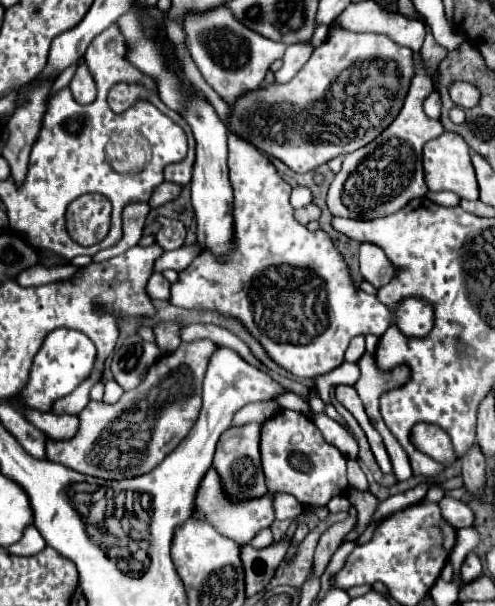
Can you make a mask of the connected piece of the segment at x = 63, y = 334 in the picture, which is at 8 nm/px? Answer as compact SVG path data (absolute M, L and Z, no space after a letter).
M55 329L45 337L39 353L33 359L31 375L27 381L29 385L25 385L25 389L17 397L27 407L49 411L53 401L69 395L81 381L89 377L93 369L93 361L95 361L95 345L87 335L73 329Z

